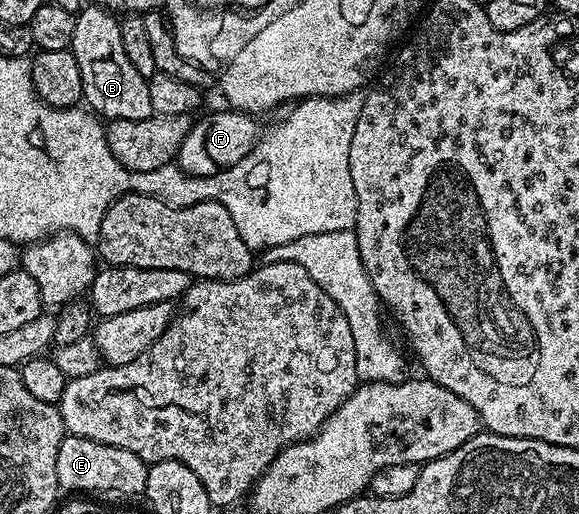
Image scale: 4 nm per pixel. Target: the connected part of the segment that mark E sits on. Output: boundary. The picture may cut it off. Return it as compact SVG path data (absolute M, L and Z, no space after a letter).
M76 434L64 437L57 452L57 480L60 491L80 490L83 494L139 494L147 489L148 463L125 448L101 444Z

